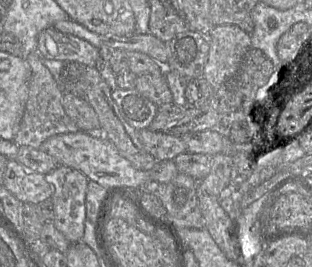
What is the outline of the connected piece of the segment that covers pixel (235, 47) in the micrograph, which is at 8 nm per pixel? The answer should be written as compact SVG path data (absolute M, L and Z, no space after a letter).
M235 25L214 26L208 34L209 54L203 77L212 88L218 88L237 72L245 53L251 48L251 35Z

